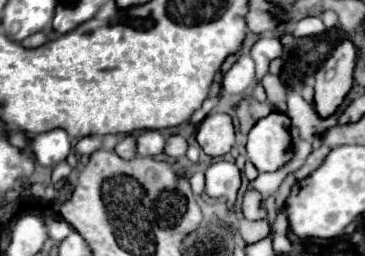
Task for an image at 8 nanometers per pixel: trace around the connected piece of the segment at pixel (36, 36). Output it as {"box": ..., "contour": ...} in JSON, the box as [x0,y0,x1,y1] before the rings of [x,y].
{"box":[21,31,47,49],"contour":[[[37,31],[37,33],[33,33],[33,35],[29,35],[29,37],[25,37],[25,39],[21,41],[21,45],[27,47],[27,49],[39,47],[39,45],[43,45],[43,43],[47,43],[47,35],[45,35],[43,31]]]}

